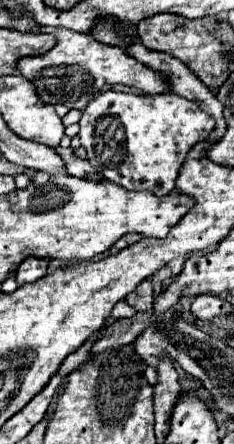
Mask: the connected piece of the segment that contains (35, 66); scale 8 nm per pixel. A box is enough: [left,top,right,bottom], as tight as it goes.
[17,26,167,110]

